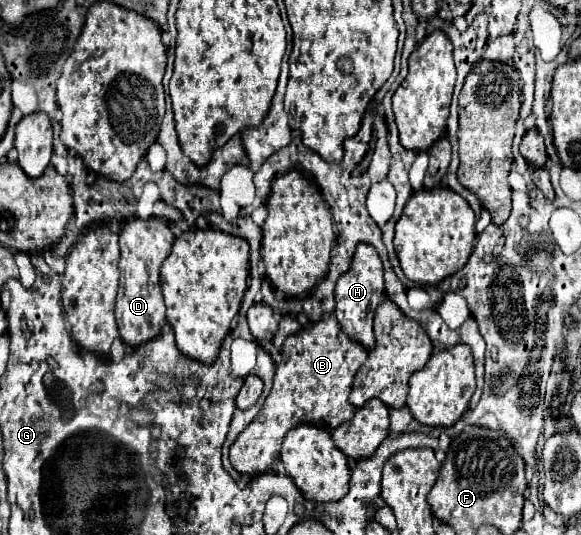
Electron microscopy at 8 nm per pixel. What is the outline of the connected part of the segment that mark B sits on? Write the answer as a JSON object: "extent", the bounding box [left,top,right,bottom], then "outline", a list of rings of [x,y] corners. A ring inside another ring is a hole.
{"extent":[231,314,367,476],"outline":[[[325,314],[319,322],[287,336],[281,362],[277,364],[273,388],[265,400],[263,410],[255,420],[237,436],[231,446],[231,466],[249,476],[269,472],[279,458],[281,442],[285,434],[301,424],[313,424],[317,428],[333,430],[339,424],[351,420],[355,408],[347,402],[353,376],[367,360],[367,350],[359,342],[353,342],[335,320],[333,314]]]}

